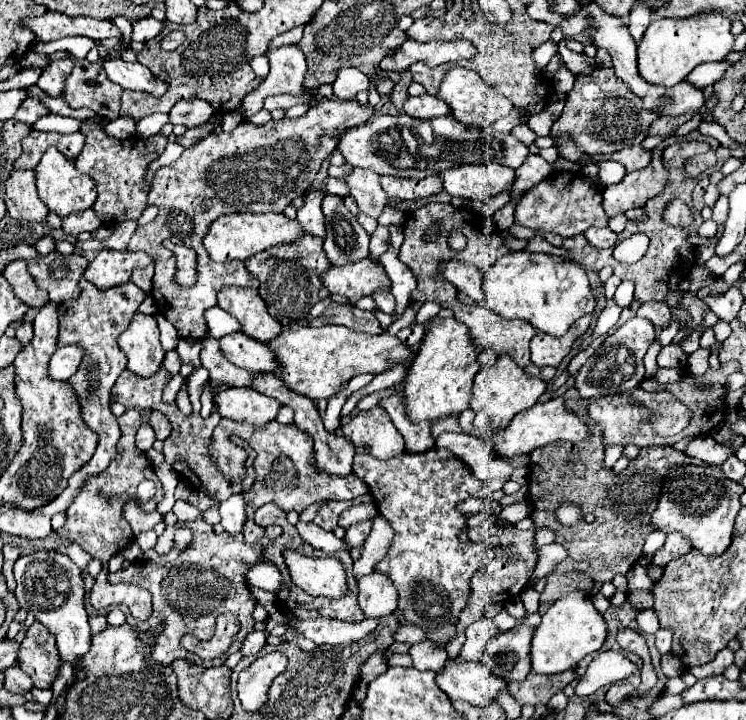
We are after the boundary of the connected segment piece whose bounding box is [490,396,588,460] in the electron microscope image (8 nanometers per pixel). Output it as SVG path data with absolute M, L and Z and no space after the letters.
M552 398L548 402L538 402L530 410L522 410L522 414L516 414L514 422L506 426L506 430L500 430L490 438L490 446L496 450L496 454L504 460L510 460L514 456L530 454L532 450L546 446L550 442L578 442L588 436L588 426L580 422L564 404L564 398Z

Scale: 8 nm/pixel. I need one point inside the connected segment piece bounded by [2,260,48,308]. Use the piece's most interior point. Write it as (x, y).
(24, 288)

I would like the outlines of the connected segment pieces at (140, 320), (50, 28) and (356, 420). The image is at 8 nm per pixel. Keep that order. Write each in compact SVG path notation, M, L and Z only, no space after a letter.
M134 314L126 332L118 338L120 350L128 358L128 366L134 374L152 376L164 358L164 350L160 346L160 330L154 316Z
M44 12L42 16L24 18L20 26L26 26L40 42L52 42L66 36L88 36L92 40L104 40L120 36L118 28L108 20L96 20L88 16L64 16L58 12Z
M382 406L358 412L348 424L342 426L342 434L348 436L356 446L366 444L370 454L380 460L388 460L404 452L404 438Z

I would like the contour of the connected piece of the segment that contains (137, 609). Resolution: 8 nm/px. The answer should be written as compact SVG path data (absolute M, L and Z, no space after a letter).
M97 577L92 592L90 592L90 603L97 610L111 605L124 604L138 622L144 622L152 612L152 598L148 590L134 586L134 584L100 582Z

